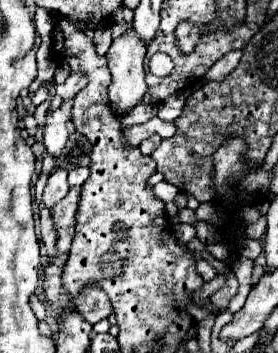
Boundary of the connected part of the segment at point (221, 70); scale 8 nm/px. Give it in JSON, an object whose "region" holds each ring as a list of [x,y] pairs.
{"region":[[[233,50],[233,52],[229,52],[229,54],[225,54],[221,60],[217,60],[217,64],[205,74],[205,78],[203,78],[203,82],[209,82],[209,80],[223,80],[225,76],[229,76],[233,70],[235,70],[235,66],[239,64],[239,60],[241,60],[241,52],[237,50]]]}

